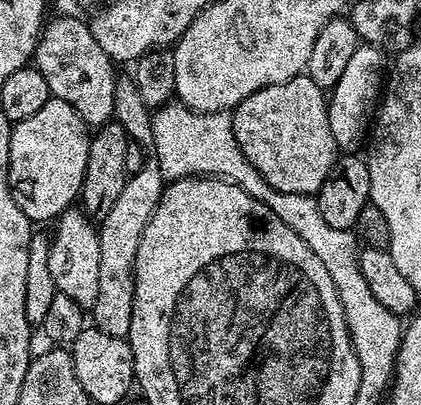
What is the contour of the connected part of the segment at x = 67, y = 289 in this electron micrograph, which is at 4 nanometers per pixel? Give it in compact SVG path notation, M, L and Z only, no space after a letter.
M70 209L58 215L55 226L57 228L51 231L47 257L47 265L51 269L51 281L55 281L60 294L71 297L71 301L78 303L83 309L92 309L95 297L99 297L98 228L80 209Z

